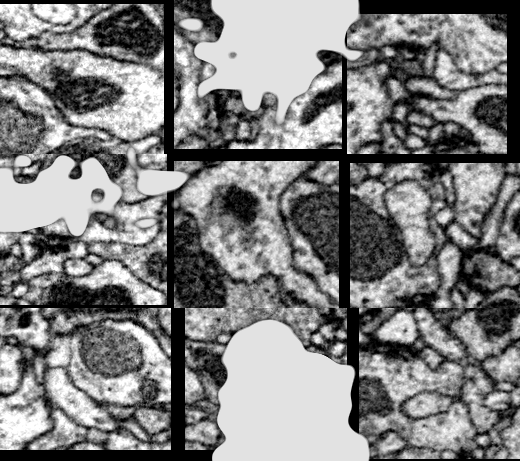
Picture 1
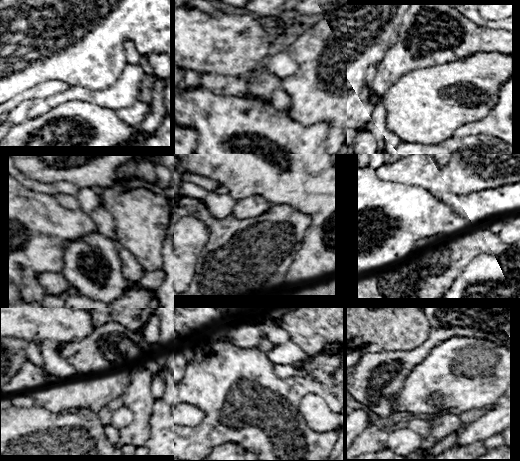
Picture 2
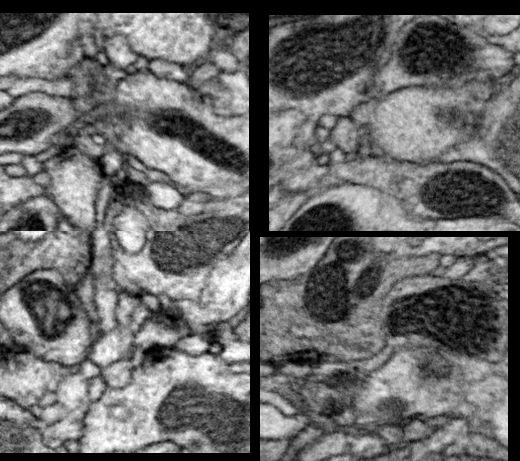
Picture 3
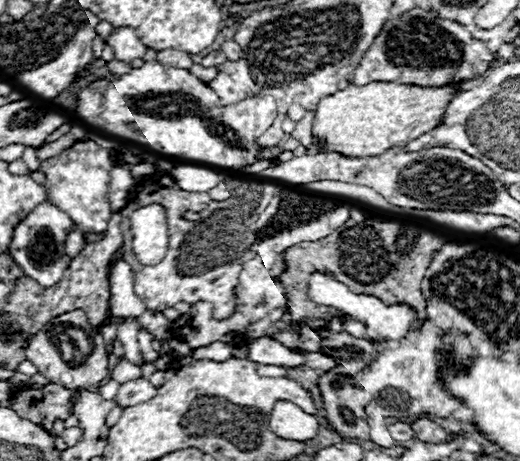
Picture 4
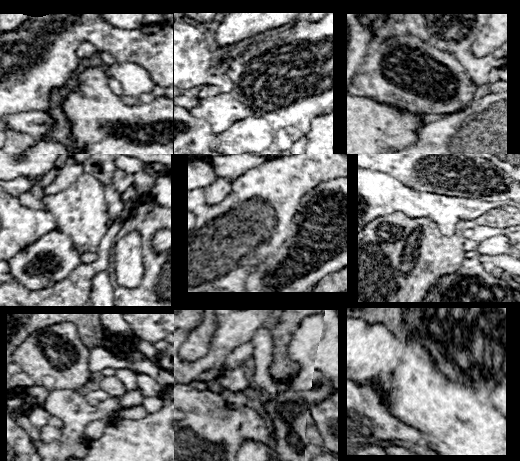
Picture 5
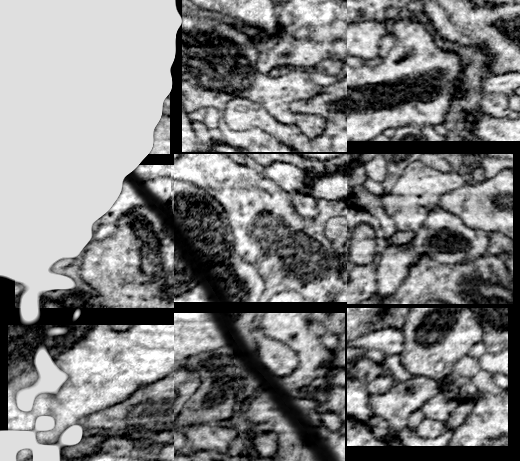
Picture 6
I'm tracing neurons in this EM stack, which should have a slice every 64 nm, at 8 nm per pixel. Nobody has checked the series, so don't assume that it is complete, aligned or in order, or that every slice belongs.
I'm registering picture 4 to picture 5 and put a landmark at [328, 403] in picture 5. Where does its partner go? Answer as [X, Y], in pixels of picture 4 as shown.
[360, 369]

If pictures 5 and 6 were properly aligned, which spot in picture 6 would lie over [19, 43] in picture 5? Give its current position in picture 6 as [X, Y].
[485, 9]

